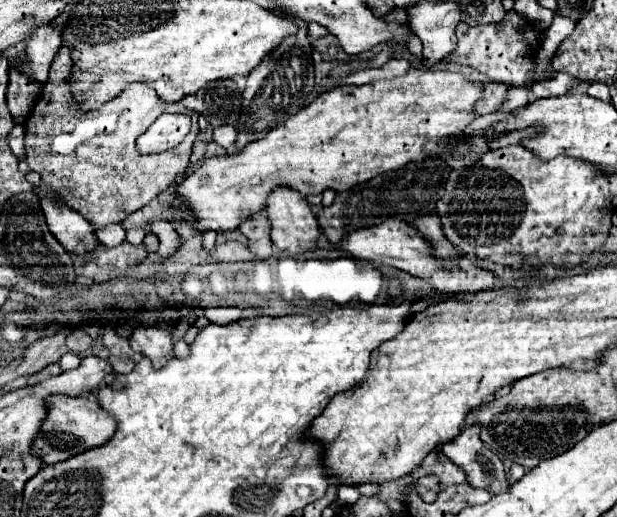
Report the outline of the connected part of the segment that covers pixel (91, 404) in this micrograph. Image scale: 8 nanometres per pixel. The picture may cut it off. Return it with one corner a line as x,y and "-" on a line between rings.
53,395
51,397
51,409
43,423
43,429
39,431
39,437
35,439
35,445
31,447
35,455
43,459
43,463
59,463
69,457
75,457
87,449
101,447
105,441
109,441
115,435
117,421
111,413
107,413
97,399
89,397
69,397
69,395

